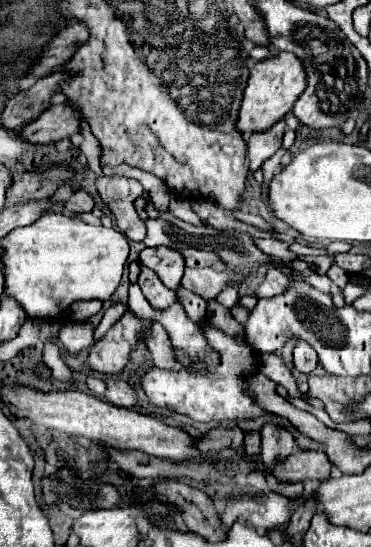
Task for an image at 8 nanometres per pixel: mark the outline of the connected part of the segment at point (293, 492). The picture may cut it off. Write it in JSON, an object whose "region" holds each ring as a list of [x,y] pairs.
{"region":[[[267,472],[265,478],[267,478],[269,490],[279,492],[279,494],[283,494],[283,496],[287,496],[287,498],[299,498],[299,496],[303,496],[304,494],[302,482],[298,482],[297,484],[285,484],[285,482],[279,482],[275,476],[271,476],[271,472]]]}

